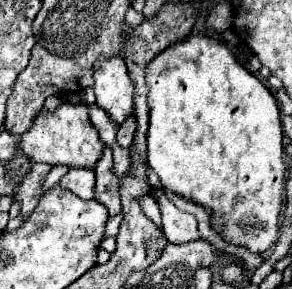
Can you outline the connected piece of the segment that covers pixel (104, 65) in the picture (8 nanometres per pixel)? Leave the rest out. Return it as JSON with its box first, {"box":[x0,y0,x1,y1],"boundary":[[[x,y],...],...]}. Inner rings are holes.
{"box":[94,56,134,126],"boundary":[[[122,56],[100,58],[94,64],[96,104],[108,112],[118,126],[134,114],[134,88]]]}

